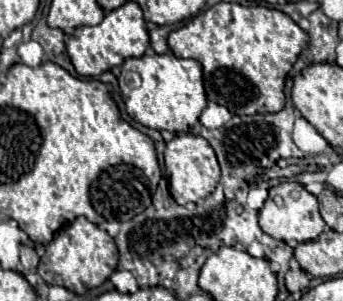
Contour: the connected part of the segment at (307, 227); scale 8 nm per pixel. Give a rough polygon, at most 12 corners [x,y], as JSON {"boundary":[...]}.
{"boundary":[[297,182],[269,190],[265,234],[309,242],[323,232],[317,198]]}

